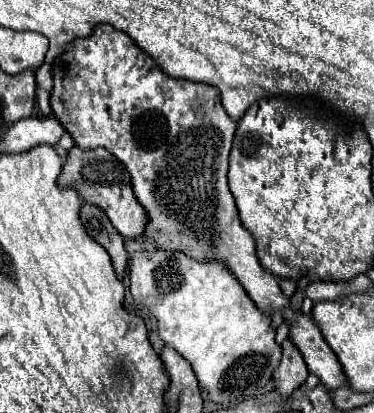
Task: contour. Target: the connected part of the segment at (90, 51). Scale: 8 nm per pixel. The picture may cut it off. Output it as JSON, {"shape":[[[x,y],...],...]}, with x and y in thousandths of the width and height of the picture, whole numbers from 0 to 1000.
{"shape":[[[259,58],[238,87],[190,97],[147,140],[136,266],[211,358],[275,354],[340,402],[356,465],[398,523],[388,576],[414,600],[484,605],[521,630],[591,630],[703,755],[757,751],[778,785],[778,828],[799,838],[832,906],[885,944],[928,925],[837,770],[773,746],[741,673],[698,644],[682,581],[644,542],[607,450],[628,295],[602,276],[575,208],[447,184],[334,77]]]}

